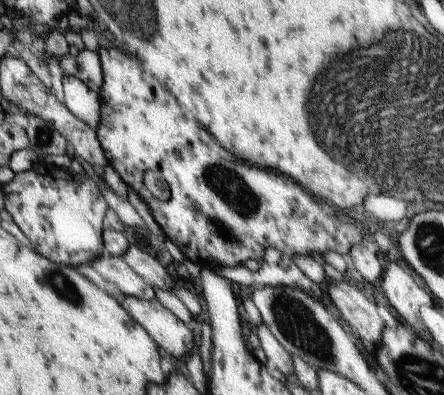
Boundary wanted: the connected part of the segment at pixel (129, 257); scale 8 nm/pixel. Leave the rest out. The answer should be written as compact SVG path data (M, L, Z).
M131 245L122 257L152 287L160 287L169 291L174 287L173 279L166 269L152 255L146 253L146 251L142 251L137 246Z

